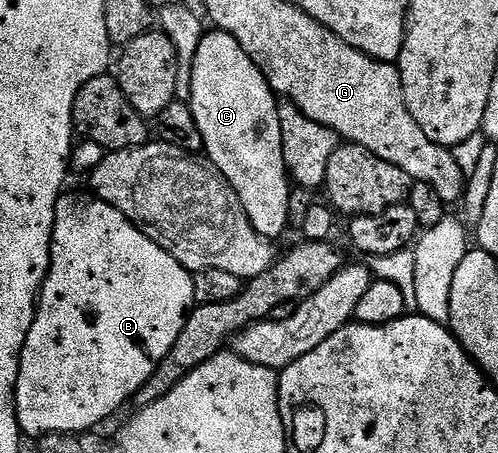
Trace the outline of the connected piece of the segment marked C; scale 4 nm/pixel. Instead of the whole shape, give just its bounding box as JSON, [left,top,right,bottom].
[189,29,293,239]

